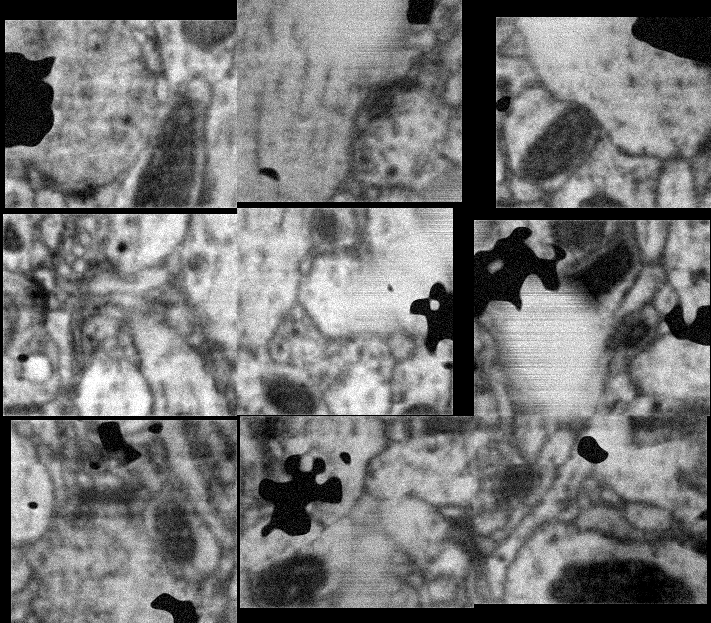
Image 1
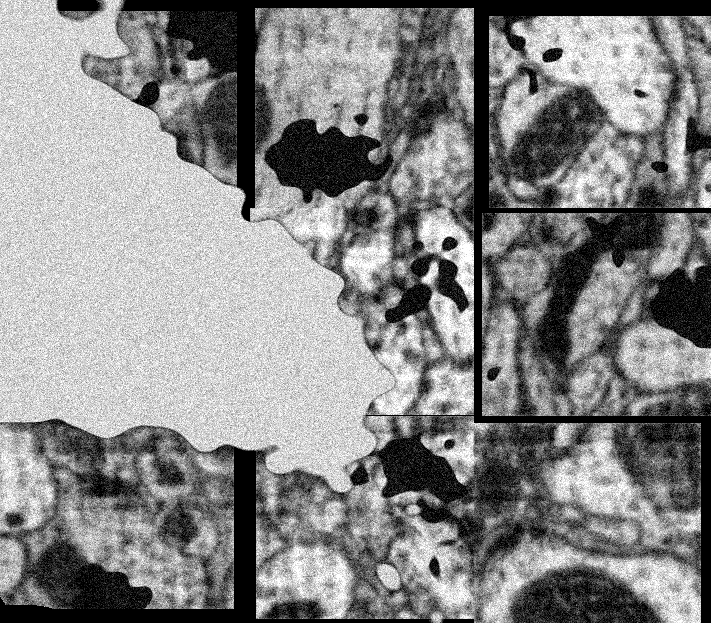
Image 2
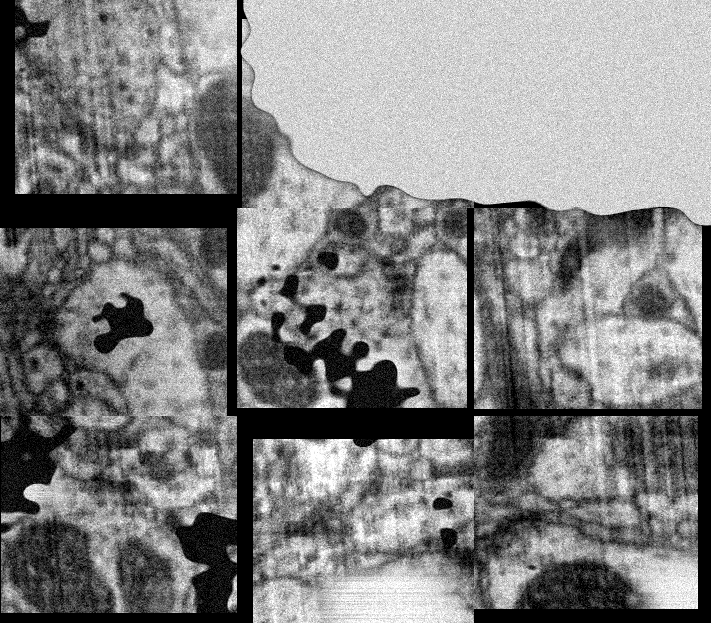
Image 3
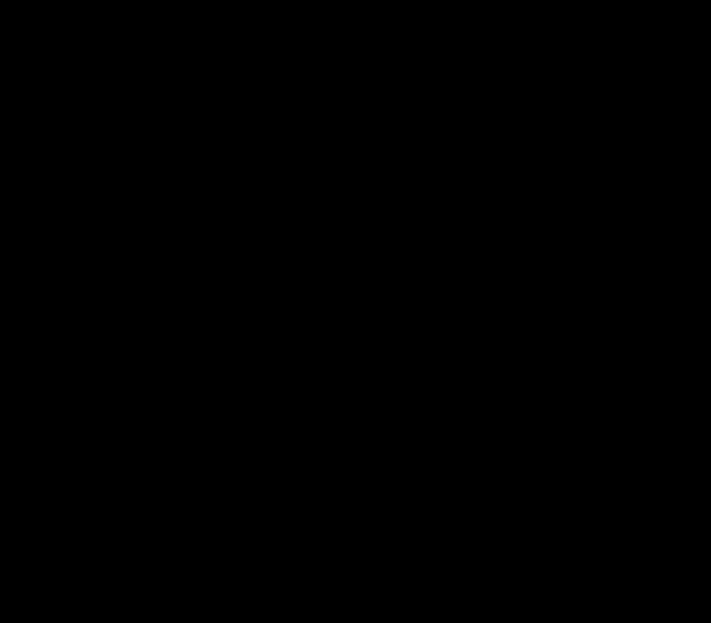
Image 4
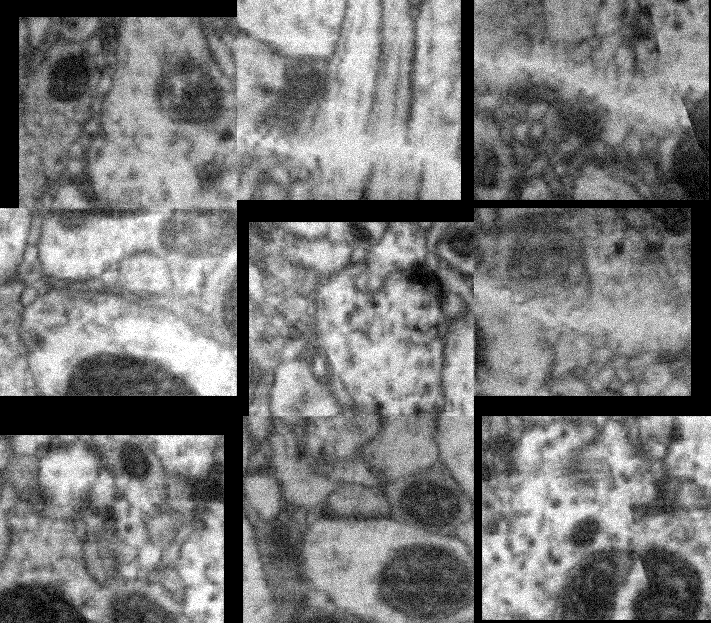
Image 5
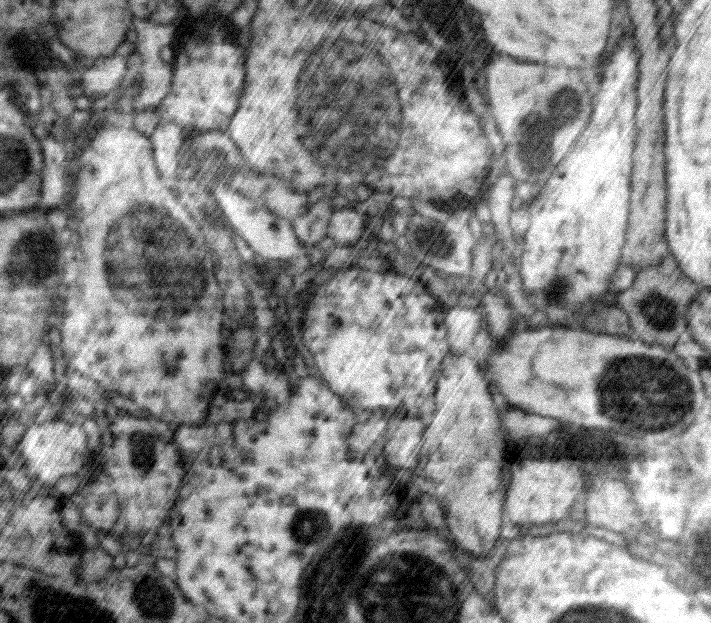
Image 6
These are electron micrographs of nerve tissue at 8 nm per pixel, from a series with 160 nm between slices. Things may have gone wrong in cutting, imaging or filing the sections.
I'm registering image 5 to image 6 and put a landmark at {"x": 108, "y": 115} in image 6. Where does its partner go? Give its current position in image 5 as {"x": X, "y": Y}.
{"x": 594, "y": 122}

